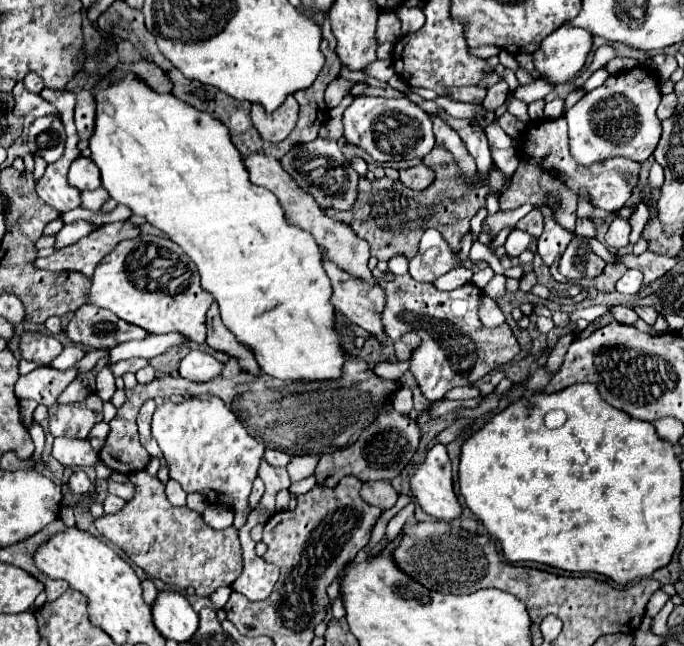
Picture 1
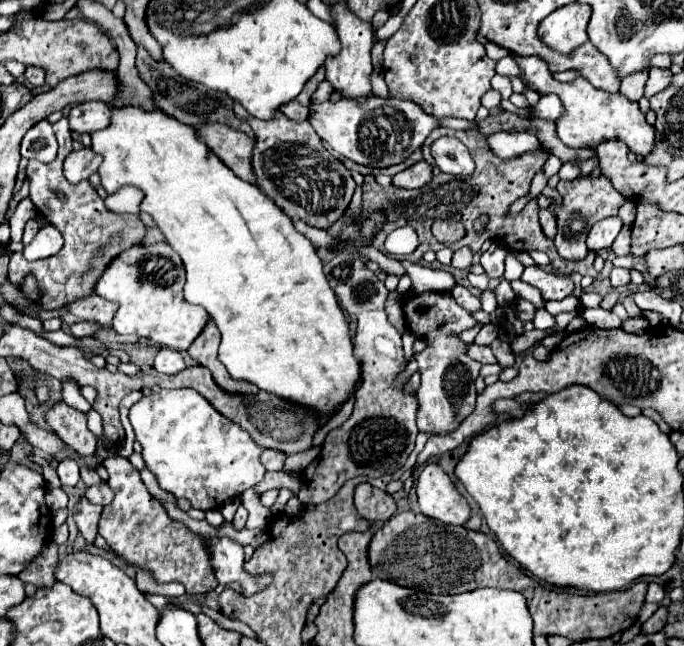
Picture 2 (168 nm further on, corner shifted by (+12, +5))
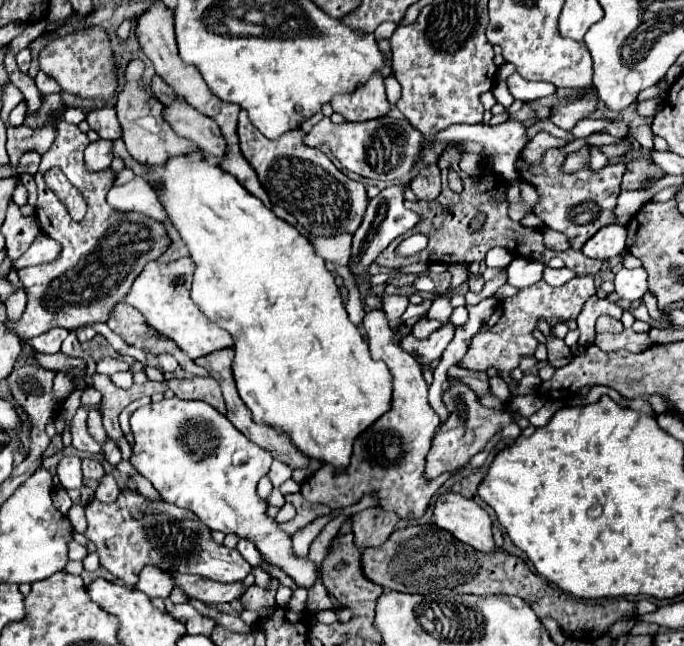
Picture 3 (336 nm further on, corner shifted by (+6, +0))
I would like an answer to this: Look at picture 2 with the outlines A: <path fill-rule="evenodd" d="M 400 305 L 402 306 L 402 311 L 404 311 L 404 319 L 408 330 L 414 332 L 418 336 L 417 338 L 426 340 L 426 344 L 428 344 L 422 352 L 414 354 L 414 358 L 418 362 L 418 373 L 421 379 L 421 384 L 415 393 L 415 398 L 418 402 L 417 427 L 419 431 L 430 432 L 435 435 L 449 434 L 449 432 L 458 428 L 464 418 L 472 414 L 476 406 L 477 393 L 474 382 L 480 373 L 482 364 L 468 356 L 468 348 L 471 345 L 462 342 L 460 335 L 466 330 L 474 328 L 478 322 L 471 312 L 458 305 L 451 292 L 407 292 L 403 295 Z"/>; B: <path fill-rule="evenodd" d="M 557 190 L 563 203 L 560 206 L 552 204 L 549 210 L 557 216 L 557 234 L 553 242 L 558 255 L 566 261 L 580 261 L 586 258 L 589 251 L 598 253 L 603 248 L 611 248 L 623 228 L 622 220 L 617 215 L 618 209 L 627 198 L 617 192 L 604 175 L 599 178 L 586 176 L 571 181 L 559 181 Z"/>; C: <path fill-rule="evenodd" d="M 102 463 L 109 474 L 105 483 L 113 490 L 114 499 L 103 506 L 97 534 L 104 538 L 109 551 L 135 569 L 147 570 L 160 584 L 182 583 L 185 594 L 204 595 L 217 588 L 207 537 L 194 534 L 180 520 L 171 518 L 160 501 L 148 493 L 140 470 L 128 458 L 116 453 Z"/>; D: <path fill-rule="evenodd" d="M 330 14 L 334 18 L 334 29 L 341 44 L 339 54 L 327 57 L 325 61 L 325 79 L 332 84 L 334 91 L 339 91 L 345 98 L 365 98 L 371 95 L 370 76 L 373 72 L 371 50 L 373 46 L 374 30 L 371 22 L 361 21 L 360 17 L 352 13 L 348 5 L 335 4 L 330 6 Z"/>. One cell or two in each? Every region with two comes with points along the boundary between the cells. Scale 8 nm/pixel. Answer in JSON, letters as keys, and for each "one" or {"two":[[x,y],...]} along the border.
{"A":"one","B":{"two":[[616,216],[610,215],[601,218],[588,231],[584,239],[588,251]]},"C":"one","D":"one"}

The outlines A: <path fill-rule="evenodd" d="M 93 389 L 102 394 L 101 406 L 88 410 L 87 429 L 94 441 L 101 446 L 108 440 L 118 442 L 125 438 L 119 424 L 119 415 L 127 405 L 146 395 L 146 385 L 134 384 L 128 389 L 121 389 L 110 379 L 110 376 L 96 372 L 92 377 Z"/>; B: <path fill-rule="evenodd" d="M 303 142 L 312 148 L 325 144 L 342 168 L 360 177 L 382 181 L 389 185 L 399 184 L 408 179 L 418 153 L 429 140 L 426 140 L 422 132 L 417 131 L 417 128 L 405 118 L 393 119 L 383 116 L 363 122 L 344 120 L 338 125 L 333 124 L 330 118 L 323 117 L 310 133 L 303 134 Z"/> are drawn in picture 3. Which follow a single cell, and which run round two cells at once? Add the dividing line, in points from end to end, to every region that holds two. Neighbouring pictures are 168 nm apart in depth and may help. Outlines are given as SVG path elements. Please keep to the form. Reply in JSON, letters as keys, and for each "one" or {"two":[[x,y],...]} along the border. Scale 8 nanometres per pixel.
{"A":{"two":[[99,407],[102,426],[109,439]]},"B":"one"}

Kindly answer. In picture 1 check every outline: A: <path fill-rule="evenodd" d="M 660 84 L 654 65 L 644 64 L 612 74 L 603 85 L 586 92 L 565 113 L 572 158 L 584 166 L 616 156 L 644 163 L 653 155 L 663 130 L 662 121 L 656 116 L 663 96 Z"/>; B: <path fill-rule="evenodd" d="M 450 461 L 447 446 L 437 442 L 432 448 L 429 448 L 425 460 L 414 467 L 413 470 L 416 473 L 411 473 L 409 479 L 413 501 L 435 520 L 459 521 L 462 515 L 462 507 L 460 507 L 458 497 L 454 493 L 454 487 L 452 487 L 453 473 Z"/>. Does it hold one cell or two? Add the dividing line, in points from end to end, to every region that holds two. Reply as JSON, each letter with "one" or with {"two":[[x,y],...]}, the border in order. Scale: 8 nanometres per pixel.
{"A":"one","B":"one"}

